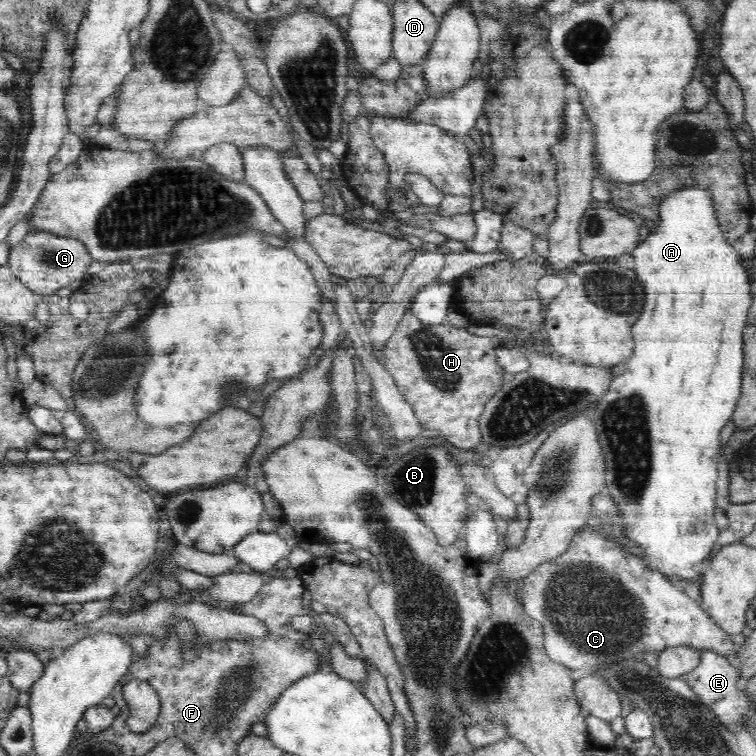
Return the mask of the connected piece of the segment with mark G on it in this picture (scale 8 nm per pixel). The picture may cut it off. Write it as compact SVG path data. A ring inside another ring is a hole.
M29 230L23 240L10 249L7 265L22 284L39 296L59 292L74 280L86 280L85 272L92 260L89 251L77 238L62 238L44 230Z

